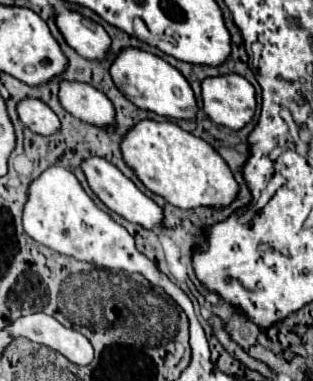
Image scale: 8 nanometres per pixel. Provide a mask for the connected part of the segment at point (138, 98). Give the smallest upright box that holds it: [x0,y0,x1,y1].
[109,46,197,120]

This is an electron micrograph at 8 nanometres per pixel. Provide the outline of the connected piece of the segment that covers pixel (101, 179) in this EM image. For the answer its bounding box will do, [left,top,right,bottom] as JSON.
[81,156,161,230]

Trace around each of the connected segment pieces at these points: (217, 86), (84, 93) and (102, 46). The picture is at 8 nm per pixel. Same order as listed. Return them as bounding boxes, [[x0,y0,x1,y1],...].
[[201,74,255,128],[57,80,115,126],[55,10,111,60]]

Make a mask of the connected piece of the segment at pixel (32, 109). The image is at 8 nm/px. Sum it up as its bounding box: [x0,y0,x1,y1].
[17,98,59,136]

